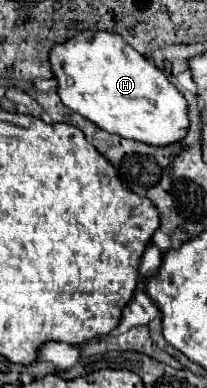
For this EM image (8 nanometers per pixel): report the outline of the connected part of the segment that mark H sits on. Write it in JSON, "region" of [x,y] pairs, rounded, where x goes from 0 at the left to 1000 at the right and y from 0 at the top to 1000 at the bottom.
{"region":[[[396,82],[377,88],[377,98],[309,108],[309,119],[261,119],[261,129],[242,134],[242,165],[280,211],[290,258],[338,284],[444,309],[473,330],[725,376],[812,376],[831,366],[870,366],[899,351],[918,325],[899,253],[821,216],[802,191],[763,180],[725,149],[667,139],[570,88]]]}

